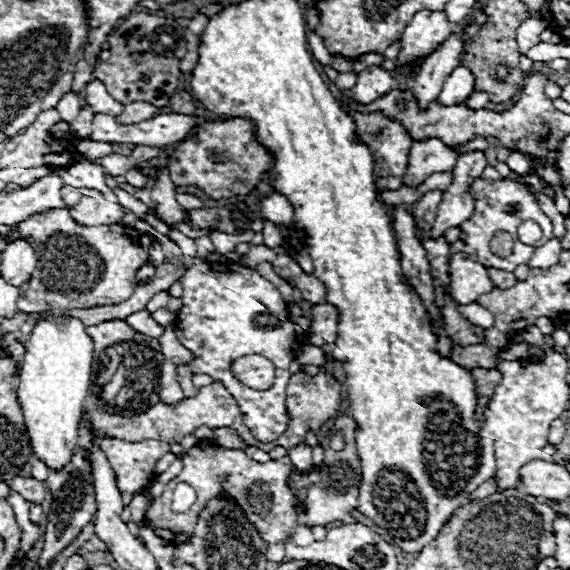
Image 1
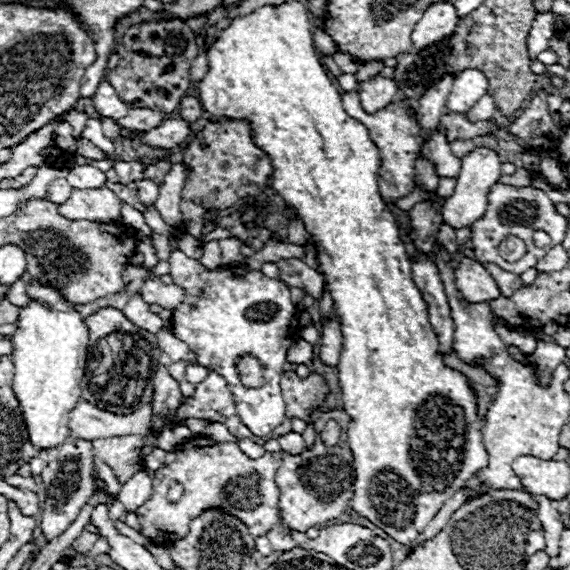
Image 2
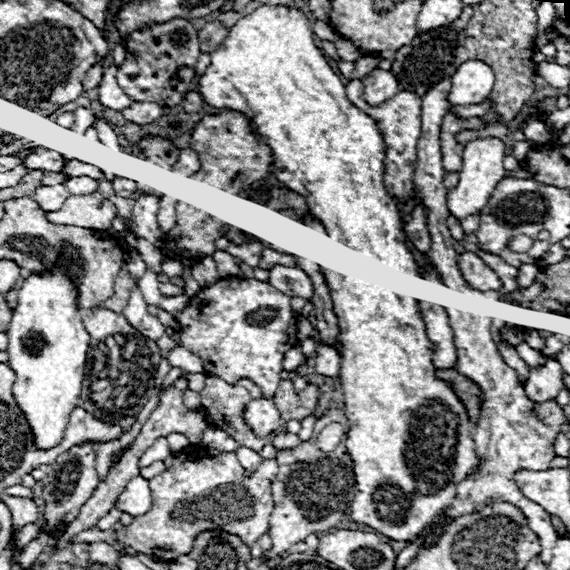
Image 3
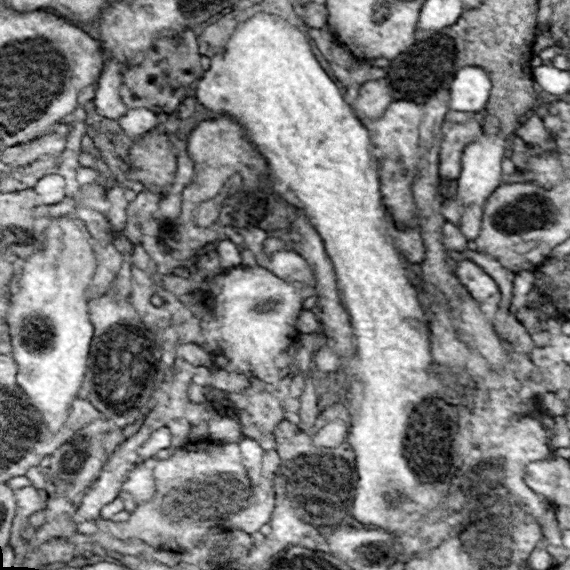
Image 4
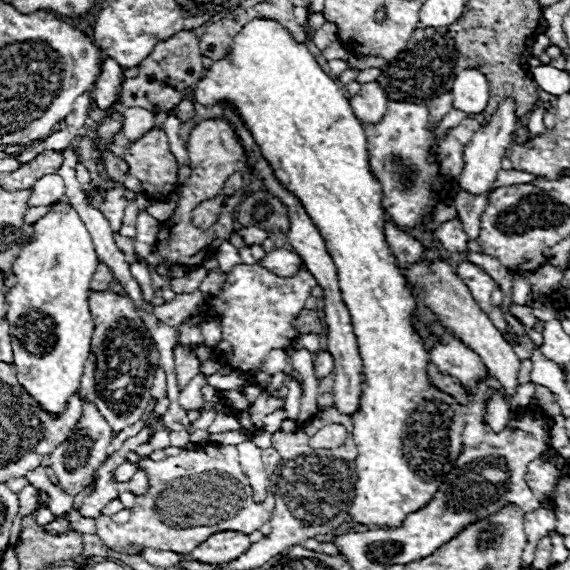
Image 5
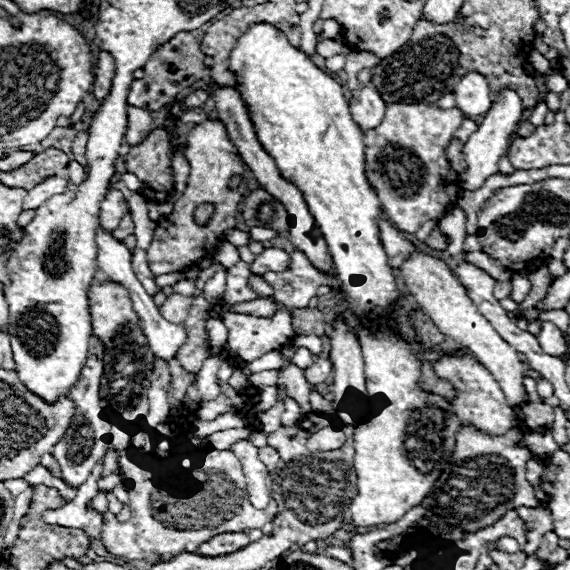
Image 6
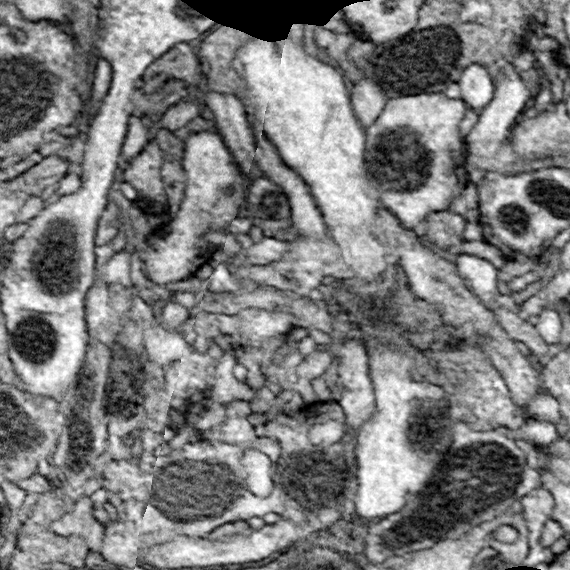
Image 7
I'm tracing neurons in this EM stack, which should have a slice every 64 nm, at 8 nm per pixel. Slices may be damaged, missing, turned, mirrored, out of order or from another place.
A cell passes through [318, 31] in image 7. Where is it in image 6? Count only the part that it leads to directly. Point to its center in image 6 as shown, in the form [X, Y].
[328, 48]

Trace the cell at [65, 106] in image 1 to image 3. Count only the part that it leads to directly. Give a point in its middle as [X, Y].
[84, 118]

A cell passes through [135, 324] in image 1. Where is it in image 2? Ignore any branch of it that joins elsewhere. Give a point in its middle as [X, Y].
[137, 312]

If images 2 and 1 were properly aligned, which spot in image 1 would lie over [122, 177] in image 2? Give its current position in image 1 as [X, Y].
[114, 173]

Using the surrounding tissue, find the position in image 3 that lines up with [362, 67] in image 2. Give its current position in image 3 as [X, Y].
[365, 59]

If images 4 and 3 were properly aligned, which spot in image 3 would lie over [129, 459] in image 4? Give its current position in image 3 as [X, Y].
[125, 469]

